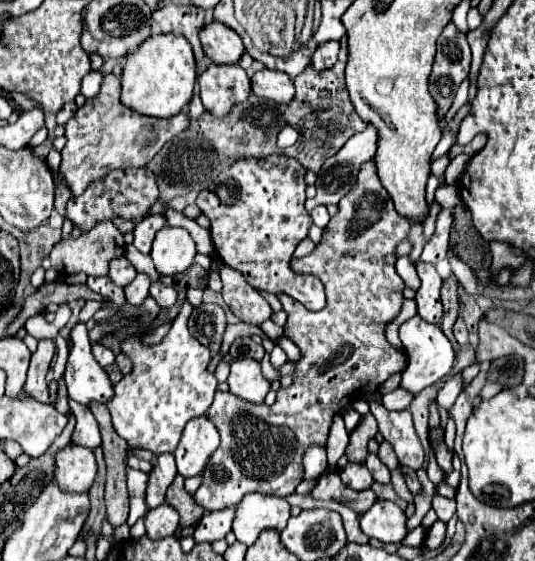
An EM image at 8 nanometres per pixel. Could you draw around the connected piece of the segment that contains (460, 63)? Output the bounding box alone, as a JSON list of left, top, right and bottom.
[429,22,471,118]

